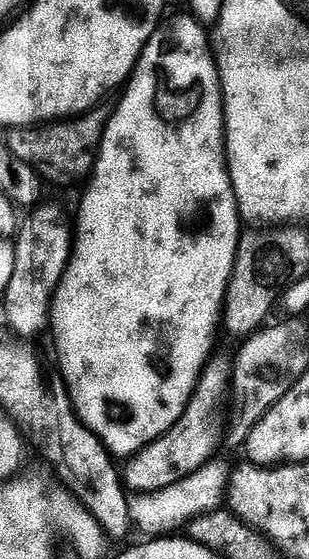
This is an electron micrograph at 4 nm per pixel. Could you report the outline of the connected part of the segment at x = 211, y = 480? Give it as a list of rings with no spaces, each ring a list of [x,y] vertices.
[[[221,457],[214,458],[192,475],[163,490],[150,493],[137,493],[129,499],[130,519],[132,526],[145,534],[145,537],[165,537],[196,518],[220,510],[223,499],[227,497],[233,467]]]

